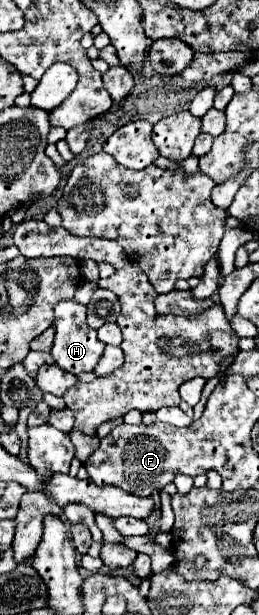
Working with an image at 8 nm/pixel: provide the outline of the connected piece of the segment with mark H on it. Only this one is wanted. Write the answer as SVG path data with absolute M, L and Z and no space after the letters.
M63 300L55 306L55 344L51 350L51 356L55 358L57 366L63 368L65 372L93 372L93 368L99 362L99 356L103 354L105 344L99 342L97 332L93 328L89 328L87 320L85 320L85 312L87 308L83 304L79 304L77 300Z

